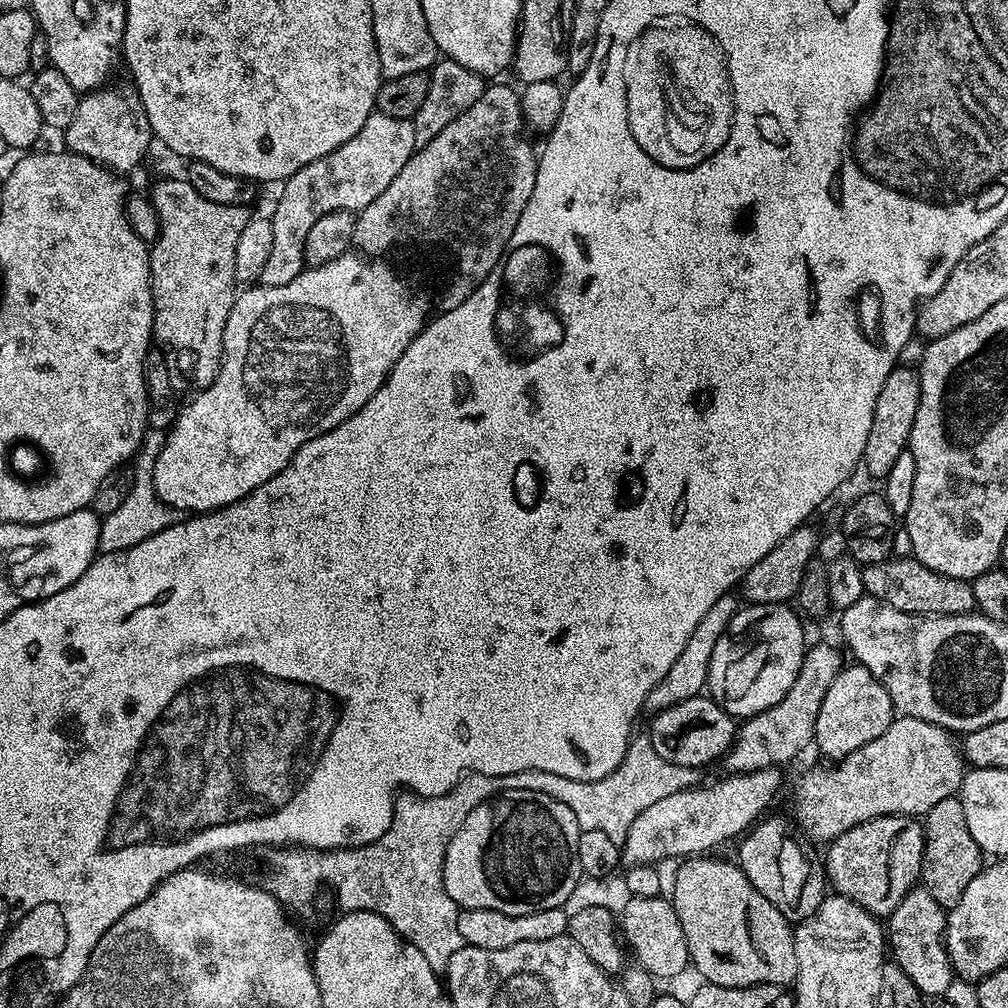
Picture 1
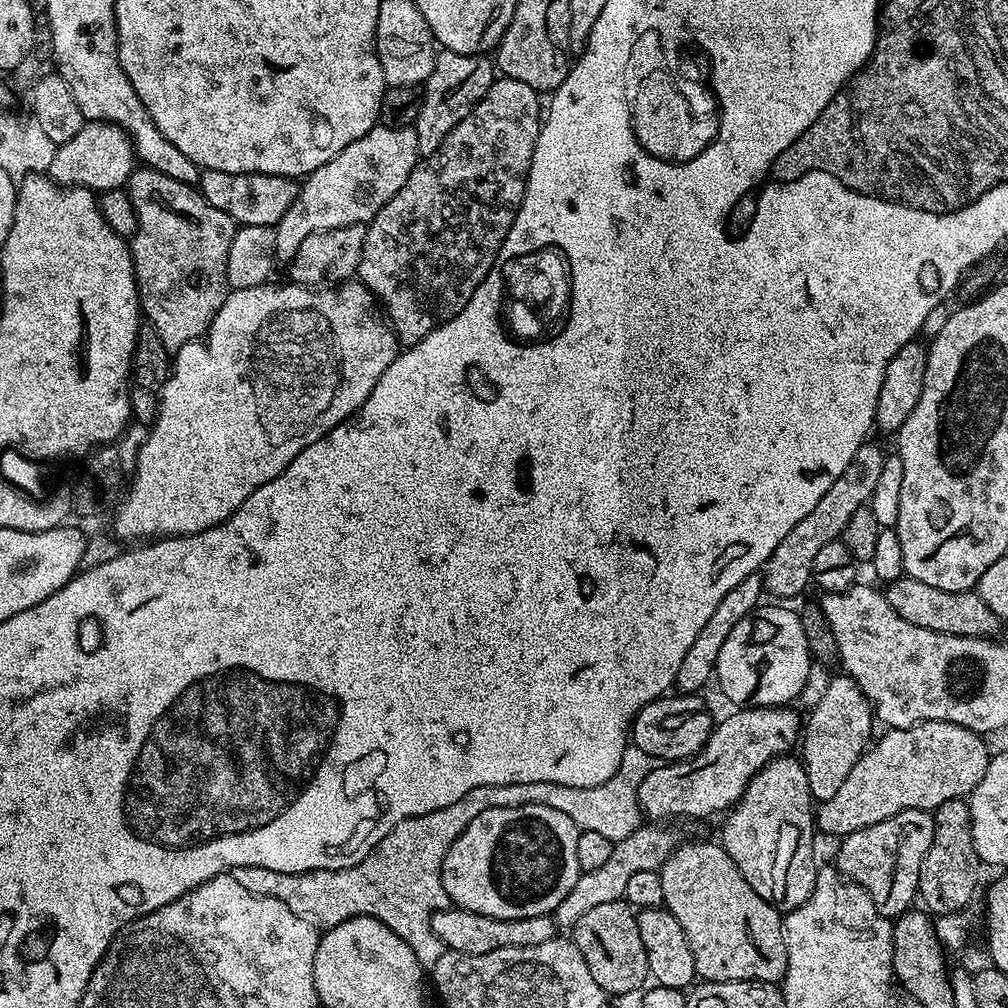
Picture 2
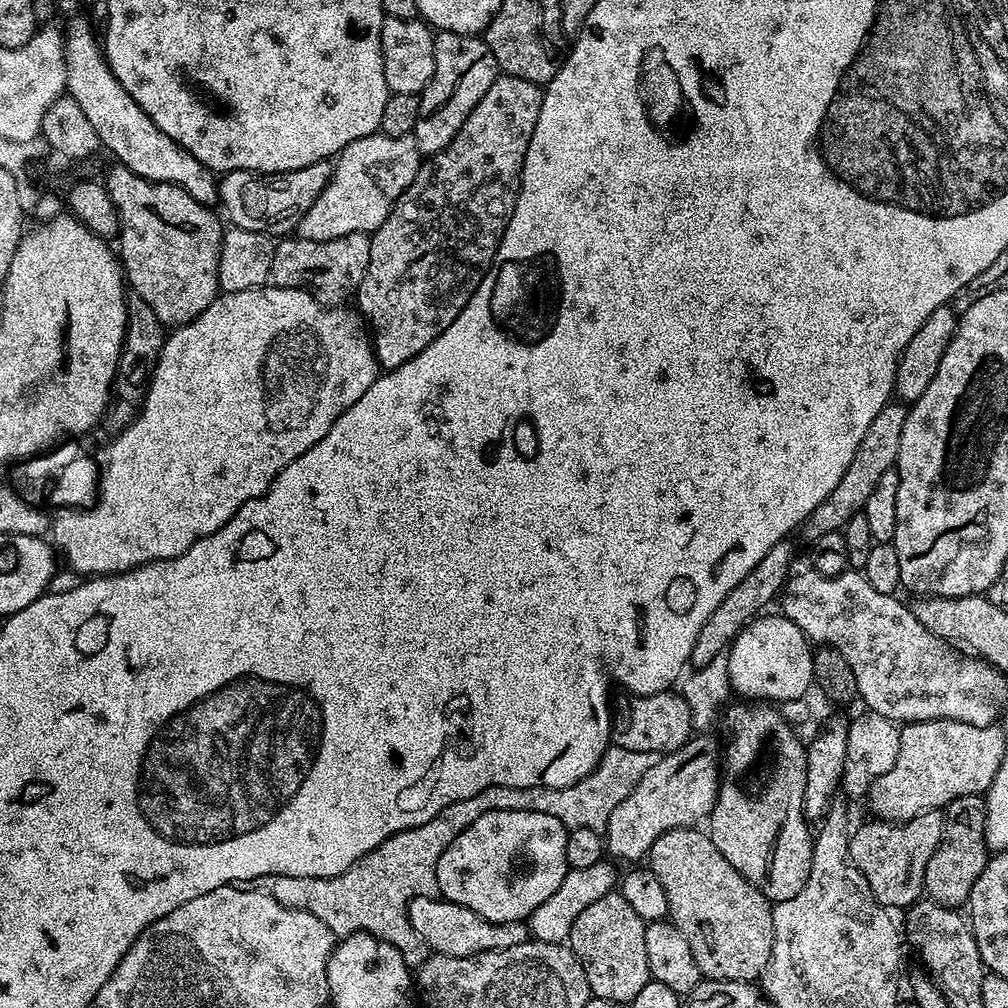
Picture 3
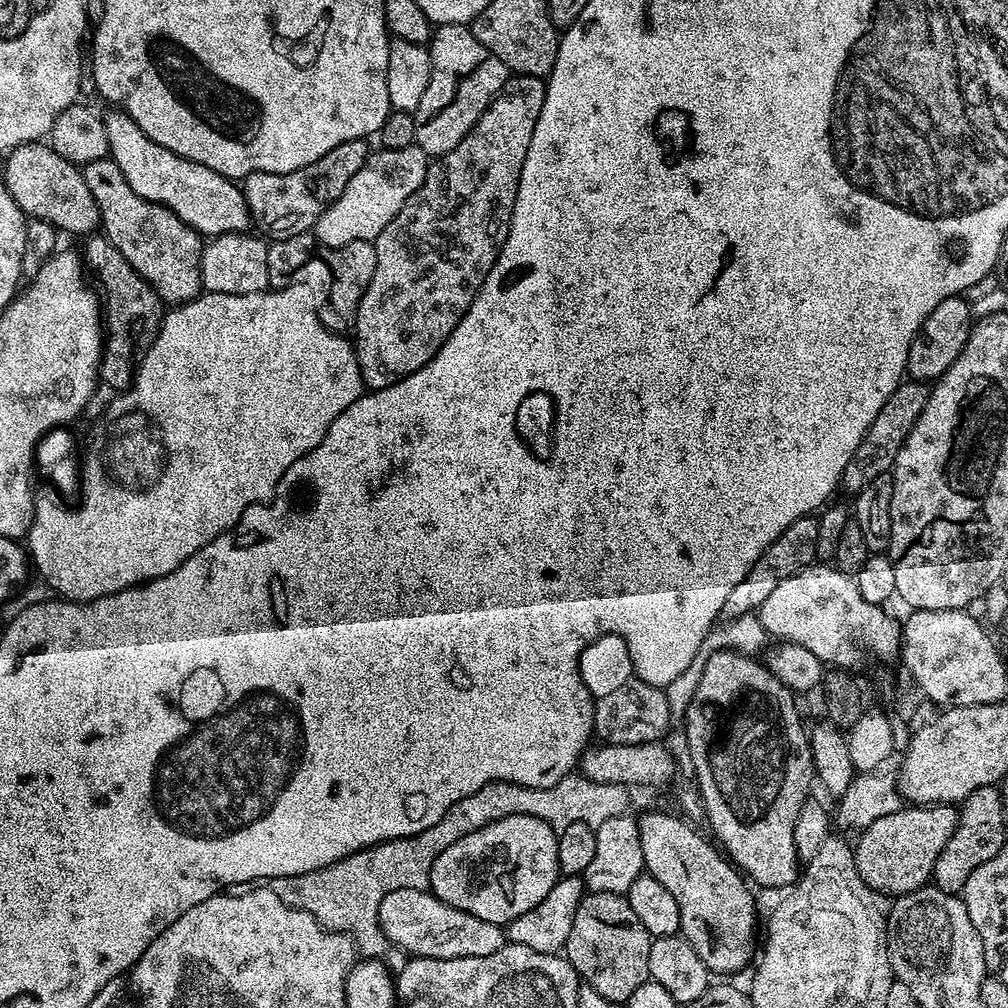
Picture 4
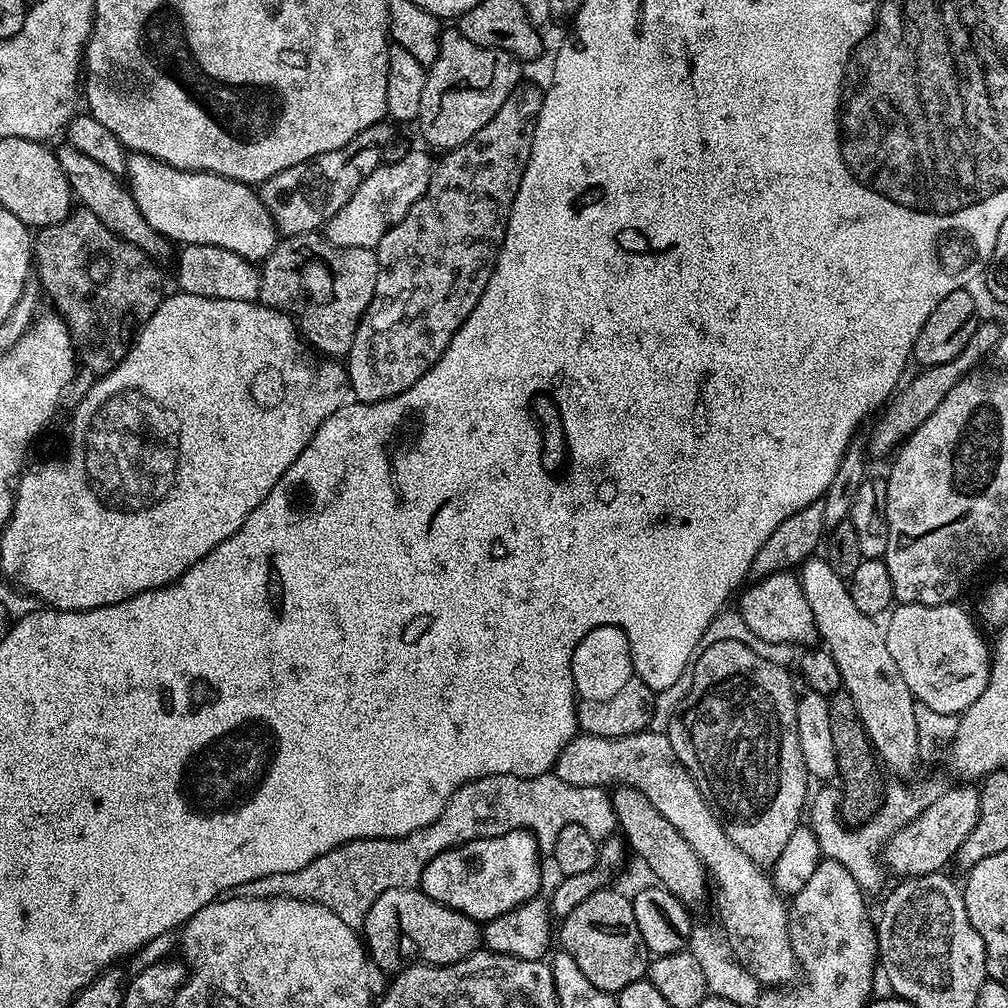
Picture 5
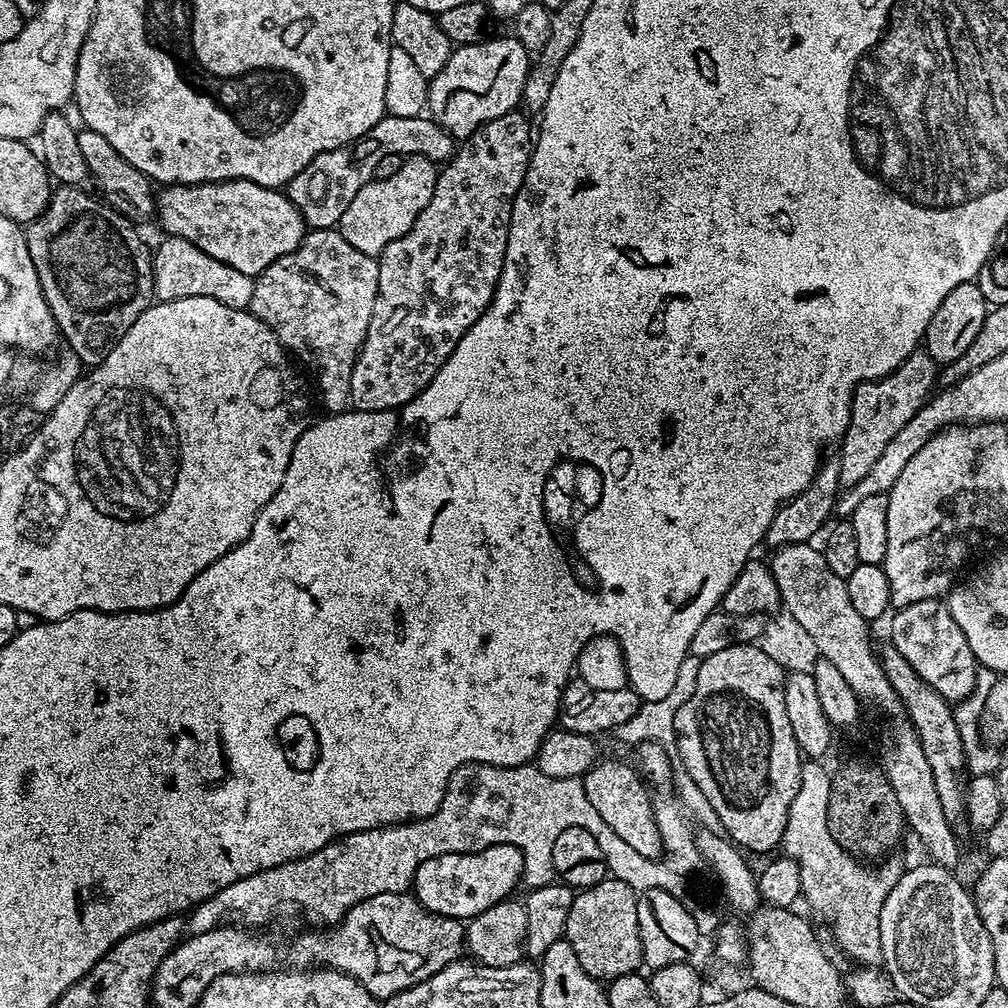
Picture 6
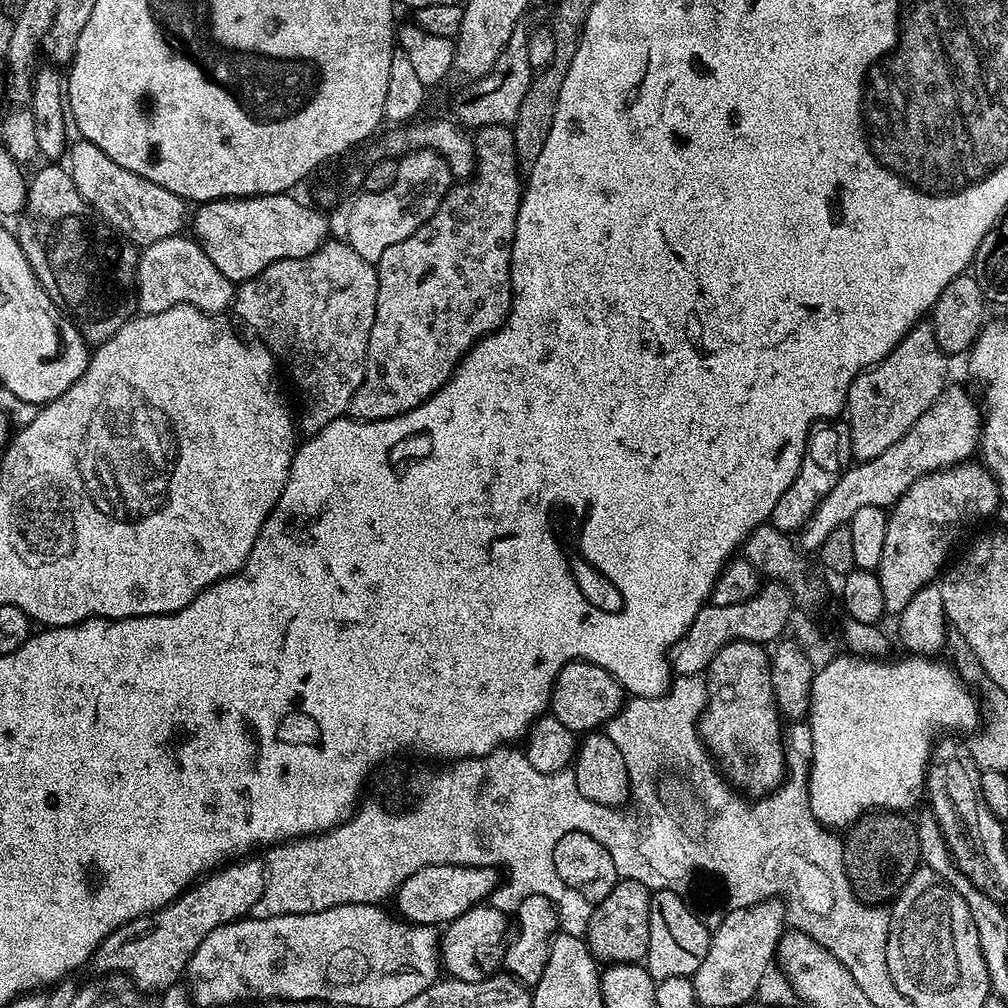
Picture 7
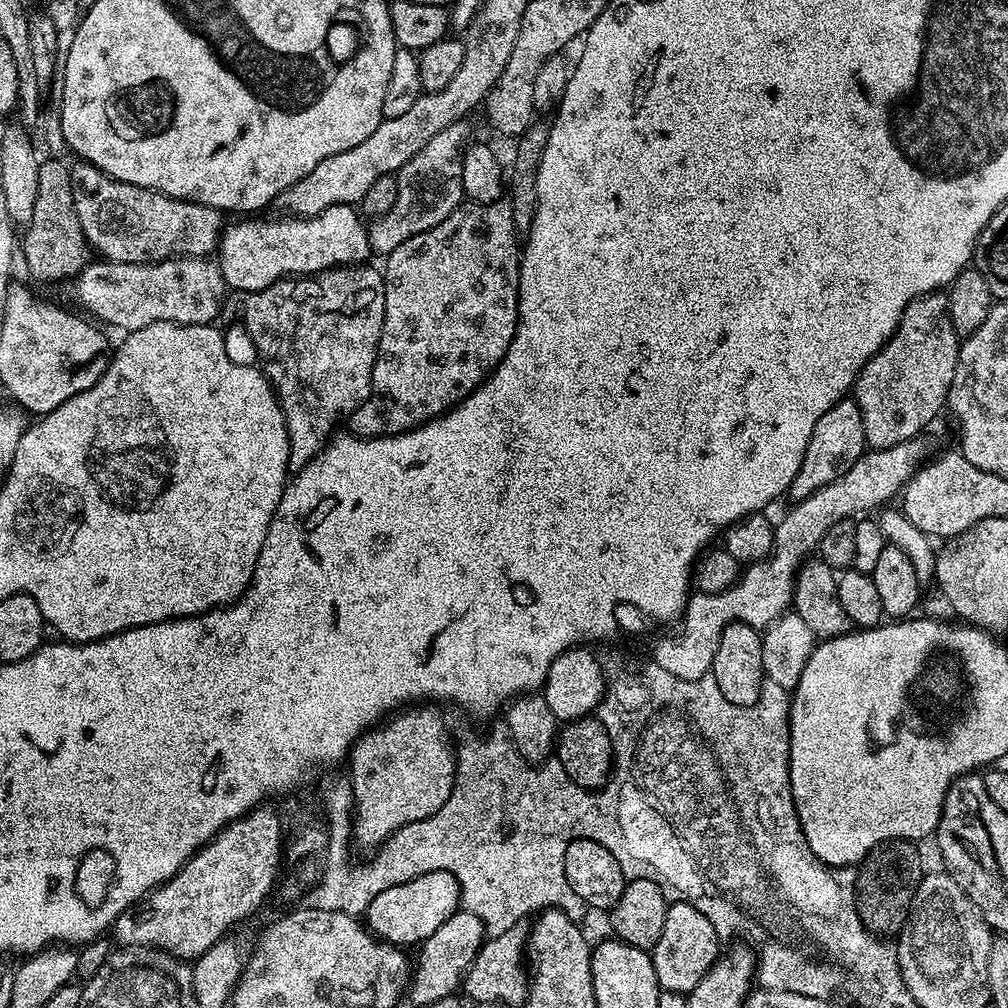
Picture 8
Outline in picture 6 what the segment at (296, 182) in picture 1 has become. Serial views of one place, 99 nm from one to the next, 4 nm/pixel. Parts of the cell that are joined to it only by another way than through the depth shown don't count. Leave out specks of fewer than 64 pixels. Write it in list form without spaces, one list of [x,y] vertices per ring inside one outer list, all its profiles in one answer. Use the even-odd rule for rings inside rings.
[[[409,156],[390,178],[372,179],[358,194],[354,194],[354,202],[346,206],[346,214],[342,214],[338,230],[354,250],[362,250],[362,254],[368,254],[372,257],[379,257],[380,251],[390,242],[402,238],[410,226],[426,210],[426,202],[434,198],[434,186],[438,168],[433,161],[425,156]]]

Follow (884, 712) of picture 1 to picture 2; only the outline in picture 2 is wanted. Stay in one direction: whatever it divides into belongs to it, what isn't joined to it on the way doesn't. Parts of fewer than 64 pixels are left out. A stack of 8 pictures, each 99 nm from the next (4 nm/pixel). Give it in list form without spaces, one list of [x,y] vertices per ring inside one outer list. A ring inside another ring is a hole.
[[[839,675],[825,686],[820,701],[813,706],[812,713],[806,716],[806,723],[802,728],[802,763],[810,782],[810,794],[816,802],[829,800],[834,798],[834,794],[838,794],[842,782],[846,782],[850,770],[854,770],[858,758],[864,755],[873,739],[872,703],[851,676]]]

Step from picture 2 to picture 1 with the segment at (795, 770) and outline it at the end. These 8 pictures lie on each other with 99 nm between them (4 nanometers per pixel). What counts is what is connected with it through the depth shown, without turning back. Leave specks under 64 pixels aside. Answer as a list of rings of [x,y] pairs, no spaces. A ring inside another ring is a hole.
[[[765,815],[743,833],[738,863],[762,898],[770,898],[788,921],[799,922],[810,918],[824,901],[826,873],[817,861],[812,861],[809,841],[798,835],[797,825],[789,817],[788,821],[784,816],[772,815]]]

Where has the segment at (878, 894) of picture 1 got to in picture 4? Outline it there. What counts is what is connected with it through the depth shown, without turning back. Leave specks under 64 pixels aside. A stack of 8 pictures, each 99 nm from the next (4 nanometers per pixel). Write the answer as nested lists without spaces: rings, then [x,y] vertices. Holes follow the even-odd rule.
[[[951,804],[901,806],[896,813],[868,822],[860,832],[860,841],[854,844],[858,874],[873,893],[881,897],[905,896],[925,887],[932,879],[934,862],[938,862],[942,846],[946,846],[950,834],[954,834],[956,813],[957,809]]]

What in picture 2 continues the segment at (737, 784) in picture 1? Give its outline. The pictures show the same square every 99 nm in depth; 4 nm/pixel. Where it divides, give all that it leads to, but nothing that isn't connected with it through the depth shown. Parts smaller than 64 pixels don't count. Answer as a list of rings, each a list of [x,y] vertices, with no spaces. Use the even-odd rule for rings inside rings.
[[[648,822],[634,829],[626,838],[613,843],[610,859],[599,870],[581,872],[578,882],[574,882],[574,890],[562,898],[556,907],[554,919],[561,929],[570,930],[586,910],[594,906],[602,906],[602,902],[614,902],[624,899],[626,882],[630,874],[638,874],[642,870],[659,872],[666,858],[673,852],[678,843],[678,837],[671,832],[671,827],[661,826],[656,822]]]

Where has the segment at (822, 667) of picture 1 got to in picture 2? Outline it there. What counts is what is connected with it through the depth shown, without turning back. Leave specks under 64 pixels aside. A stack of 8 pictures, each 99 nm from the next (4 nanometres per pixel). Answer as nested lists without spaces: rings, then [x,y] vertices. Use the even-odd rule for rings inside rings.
[[[792,706],[741,707],[713,727],[710,738],[687,760],[664,762],[643,778],[637,802],[649,821],[672,822],[679,816],[724,814],[740,799],[746,786],[778,756],[791,753],[802,736],[802,716]]]

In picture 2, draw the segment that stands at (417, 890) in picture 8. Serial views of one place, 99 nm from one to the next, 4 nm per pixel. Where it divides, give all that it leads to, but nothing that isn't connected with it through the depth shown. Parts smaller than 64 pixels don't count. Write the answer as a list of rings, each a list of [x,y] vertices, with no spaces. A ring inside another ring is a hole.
[[[523,804],[482,810],[482,814],[462,830],[454,846],[450,846],[440,871],[442,886],[455,907],[490,918],[517,920],[555,913],[562,898],[574,890],[574,882],[578,882],[581,874],[578,866],[580,831],[569,816],[550,806]]]

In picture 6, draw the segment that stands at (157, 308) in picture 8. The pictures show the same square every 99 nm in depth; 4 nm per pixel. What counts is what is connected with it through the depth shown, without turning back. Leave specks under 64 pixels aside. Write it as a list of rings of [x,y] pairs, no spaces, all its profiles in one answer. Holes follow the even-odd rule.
[[[168,236],[154,248],[152,258],[152,277],[154,278],[154,296],[157,301],[177,300],[178,298],[214,298],[231,308],[247,309],[256,285],[253,277],[234,270],[218,258],[210,258],[198,246],[186,242],[177,236]]]

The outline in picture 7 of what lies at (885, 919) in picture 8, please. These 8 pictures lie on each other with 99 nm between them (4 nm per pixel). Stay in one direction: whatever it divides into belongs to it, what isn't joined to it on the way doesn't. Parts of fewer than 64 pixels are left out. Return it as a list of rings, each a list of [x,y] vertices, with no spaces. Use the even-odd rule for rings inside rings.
[[[898,812],[865,814],[843,837],[846,874],[852,893],[864,904],[884,906],[896,899],[906,882],[921,867],[916,824]]]

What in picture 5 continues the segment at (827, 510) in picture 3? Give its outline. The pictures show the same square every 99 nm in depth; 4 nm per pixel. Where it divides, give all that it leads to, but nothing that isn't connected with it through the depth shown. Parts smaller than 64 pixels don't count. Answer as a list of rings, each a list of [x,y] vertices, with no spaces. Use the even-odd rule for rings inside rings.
[[[981,319],[977,323],[970,342],[966,342],[966,346],[962,346],[962,354],[958,354],[958,358],[950,358],[950,362],[946,362],[942,366],[920,368],[917,376],[912,381],[909,379],[888,401],[880,414],[882,415],[880,421],[873,426],[872,433],[868,436],[867,451],[871,455],[873,452],[876,456],[889,455],[888,457],[891,457],[908,439],[908,435],[914,430],[918,430],[918,426],[922,426],[922,422],[926,422],[926,418],[930,418],[930,414],[934,414],[934,410],[938,410],[942,398],[946,398],[946,394],[950,394],[950,390],[954,390],[954,386],[958,386],[961,378],[969,375],[973,370],[979,369],[976,367],[987,356],[991,357],[995,353],[996,347],[1000,344],[1001,335],[1002,329],[994,321]]]

